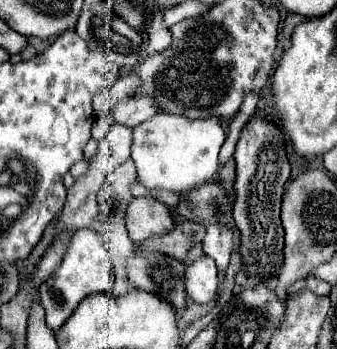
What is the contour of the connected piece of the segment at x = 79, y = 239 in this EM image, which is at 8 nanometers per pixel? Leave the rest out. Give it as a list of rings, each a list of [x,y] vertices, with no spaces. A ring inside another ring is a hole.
[[[80,228],[66,248],[66,254],[62,258],[62,264],[58,270],[40,284],[40,300],[46,310],[46,324],[54,332],[72,316],[76,306],[90,294],[110,294],[114,288],[114,270],[108,256],[108,248],[102,240],[102,236],[92,228]]]

